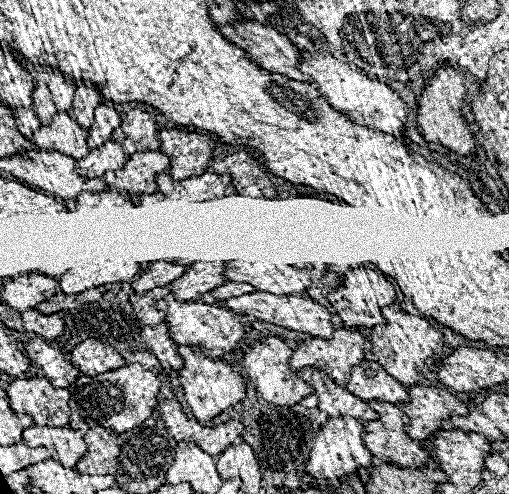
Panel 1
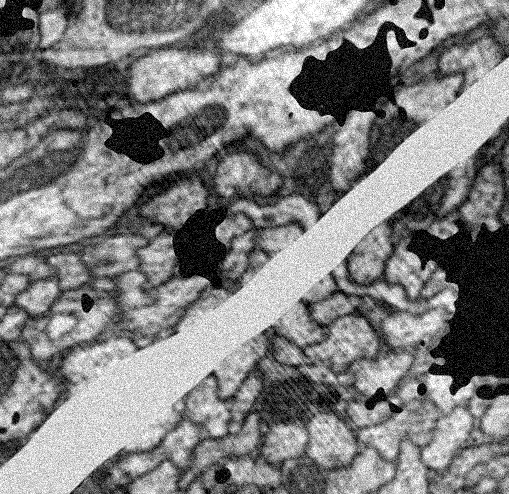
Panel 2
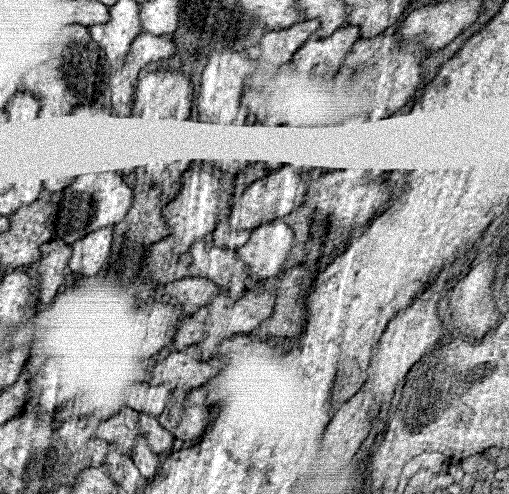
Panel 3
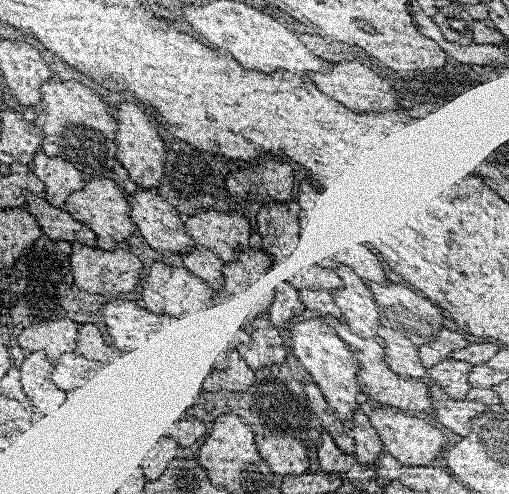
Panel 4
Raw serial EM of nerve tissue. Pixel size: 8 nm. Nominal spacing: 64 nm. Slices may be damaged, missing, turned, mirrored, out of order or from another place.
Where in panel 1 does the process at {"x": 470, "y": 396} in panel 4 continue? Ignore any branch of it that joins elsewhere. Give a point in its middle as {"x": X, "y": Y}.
{"x": 25, "y": 122}

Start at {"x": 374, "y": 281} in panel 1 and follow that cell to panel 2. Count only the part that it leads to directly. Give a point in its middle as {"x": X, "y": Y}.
{"x": 349, "y": 151}

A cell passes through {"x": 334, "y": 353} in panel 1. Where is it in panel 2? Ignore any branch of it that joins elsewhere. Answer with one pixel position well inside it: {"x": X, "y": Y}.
{"x": 410, "y": 266}

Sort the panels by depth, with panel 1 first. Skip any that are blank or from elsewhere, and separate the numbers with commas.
1, 3, 4, 2

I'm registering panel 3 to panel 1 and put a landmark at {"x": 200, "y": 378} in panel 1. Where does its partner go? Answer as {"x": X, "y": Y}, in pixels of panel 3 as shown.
{"x": 161, "y": 168}

